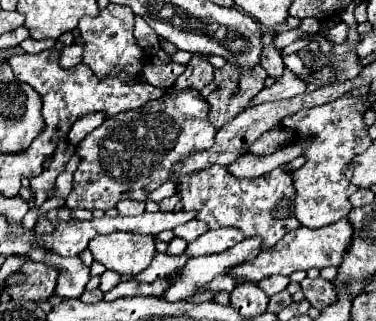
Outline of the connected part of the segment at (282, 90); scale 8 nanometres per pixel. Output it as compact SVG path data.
M286 69L282 73L282 77L270 85L270 87L264 87L256 97L254 97L254 105L260 105L260 103L268 103L268 101L278 101L278 99L290 99L290 97L296 97L300 93L306 93L306 83L302 79L298 79L290 69Z

